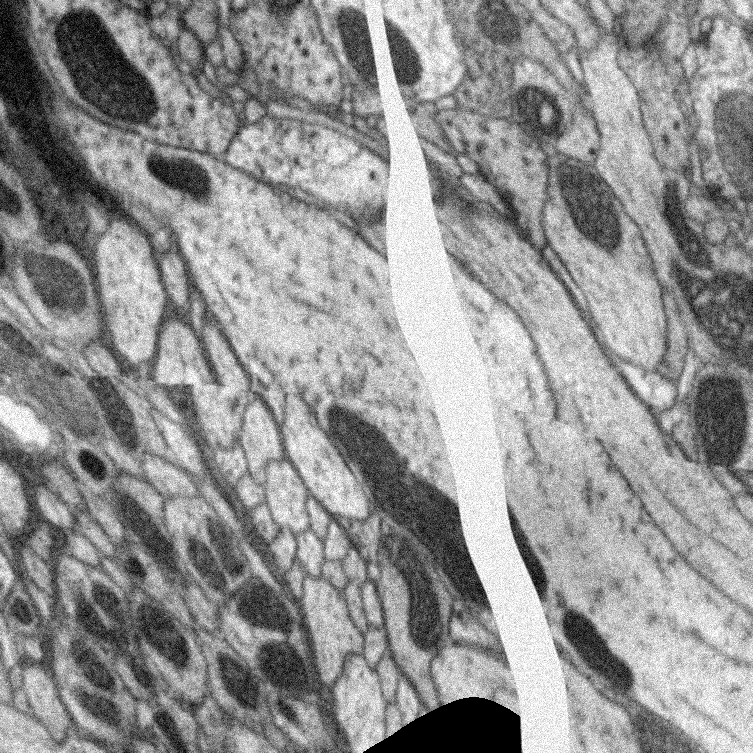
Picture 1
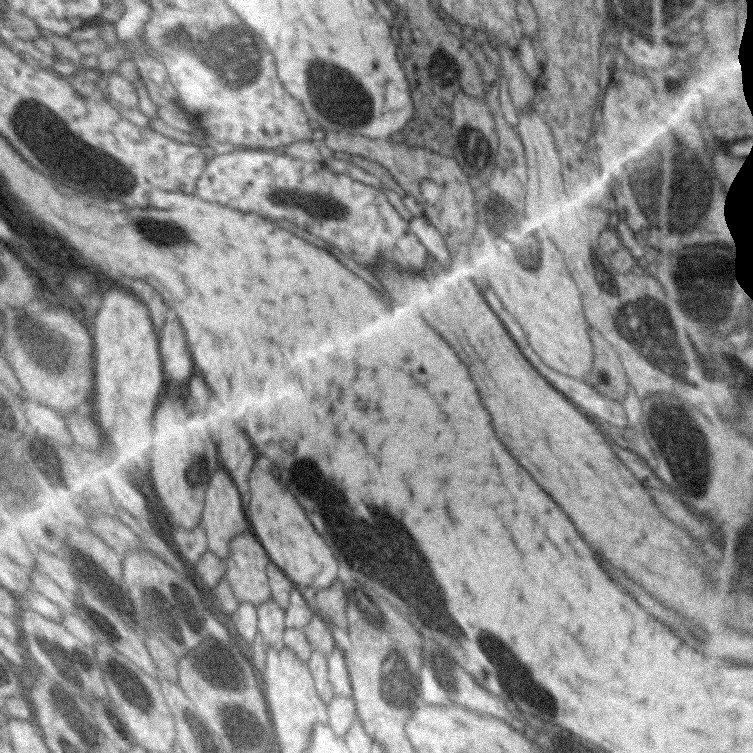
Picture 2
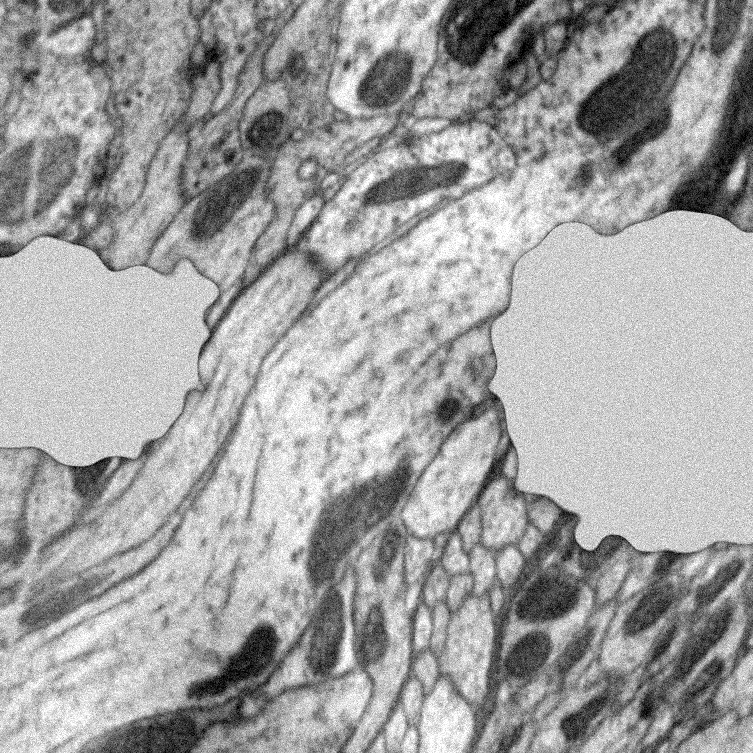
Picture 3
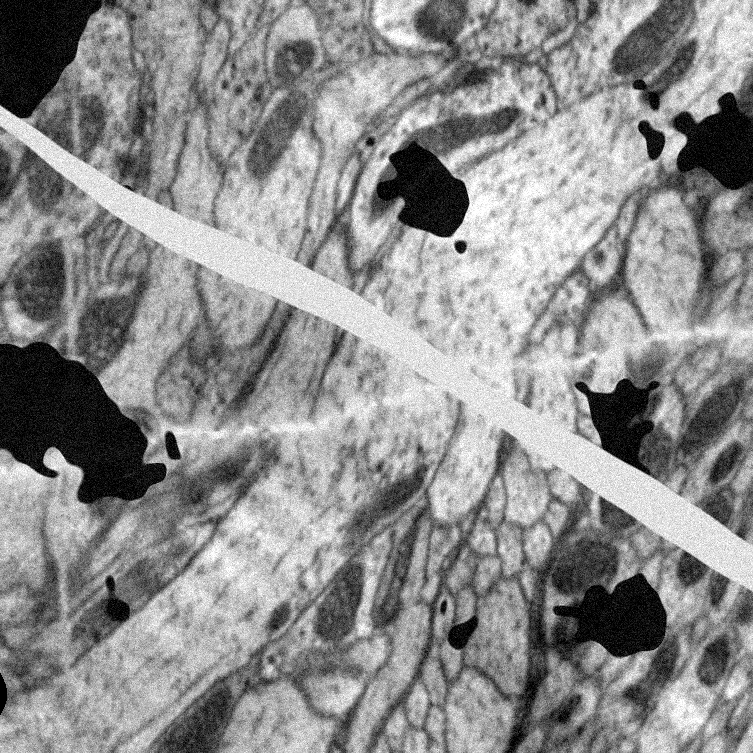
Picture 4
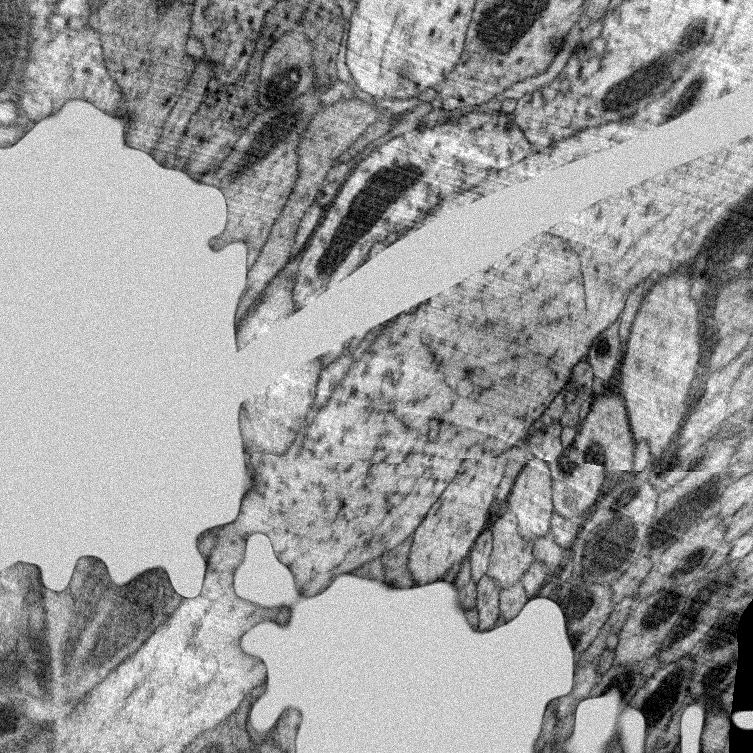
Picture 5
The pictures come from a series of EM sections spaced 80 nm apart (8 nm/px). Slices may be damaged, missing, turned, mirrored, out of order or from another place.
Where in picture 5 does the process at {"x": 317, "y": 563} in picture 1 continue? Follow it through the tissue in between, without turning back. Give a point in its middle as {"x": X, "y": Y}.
{"x": 487, "y": 593}

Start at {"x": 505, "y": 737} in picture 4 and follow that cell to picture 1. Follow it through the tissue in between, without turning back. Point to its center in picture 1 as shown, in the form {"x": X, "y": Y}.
{"x": 360, "y": 709}

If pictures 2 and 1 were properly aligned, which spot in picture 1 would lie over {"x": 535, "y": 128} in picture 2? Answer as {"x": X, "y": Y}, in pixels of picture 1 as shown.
{"x": 609, "y": 85}

